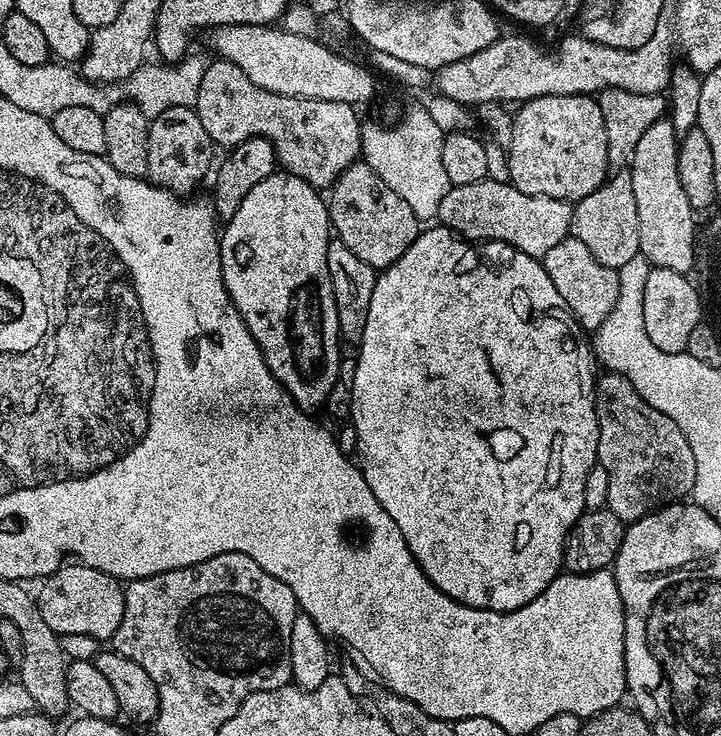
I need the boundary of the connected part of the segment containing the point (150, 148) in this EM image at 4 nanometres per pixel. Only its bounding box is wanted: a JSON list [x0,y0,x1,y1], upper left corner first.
[147,107,214,196]

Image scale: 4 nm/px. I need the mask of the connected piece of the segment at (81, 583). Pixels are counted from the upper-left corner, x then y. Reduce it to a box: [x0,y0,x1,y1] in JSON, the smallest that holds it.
[34,563,124,641]

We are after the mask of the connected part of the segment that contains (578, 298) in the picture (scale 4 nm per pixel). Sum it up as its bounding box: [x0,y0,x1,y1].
[542,234,619,329]

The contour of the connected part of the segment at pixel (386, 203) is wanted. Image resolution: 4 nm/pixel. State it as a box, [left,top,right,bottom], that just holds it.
[326,162,422,270]

